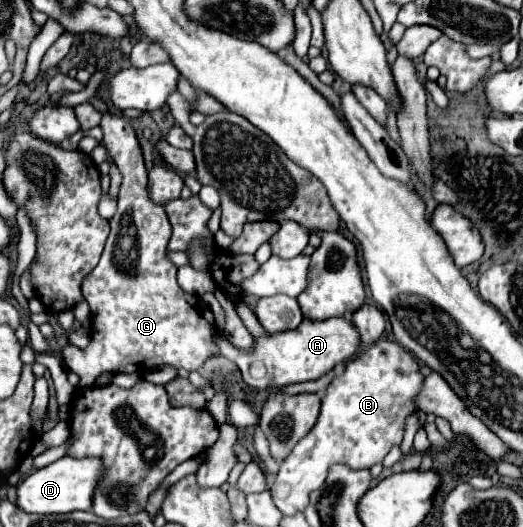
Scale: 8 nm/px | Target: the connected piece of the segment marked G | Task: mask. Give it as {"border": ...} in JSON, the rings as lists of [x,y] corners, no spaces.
{"border":[[[103,111],[99,127],[103,129],[101,143],[119,167],[123,183],[101,261],[81,285],[81,293],[91,307],[91,343],[77,353],[74,345],[64,347],[63,363],[79,375],[77,389],[91,387],[101,371],[139,373],[159,365],[197,371],[209,357],[217,355],[213,345],[215,317],[205,303],[189,303],[189,297],[177,285],[177,267],[167,257],[171,225],[163,207],[149,201],[147,169],[129,119]]]}

